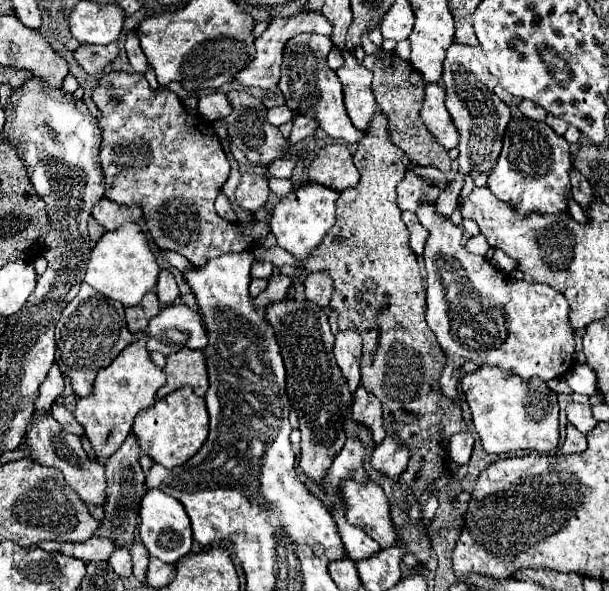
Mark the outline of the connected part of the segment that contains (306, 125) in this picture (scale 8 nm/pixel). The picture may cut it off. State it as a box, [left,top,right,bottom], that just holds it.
[289,115,317,145]

